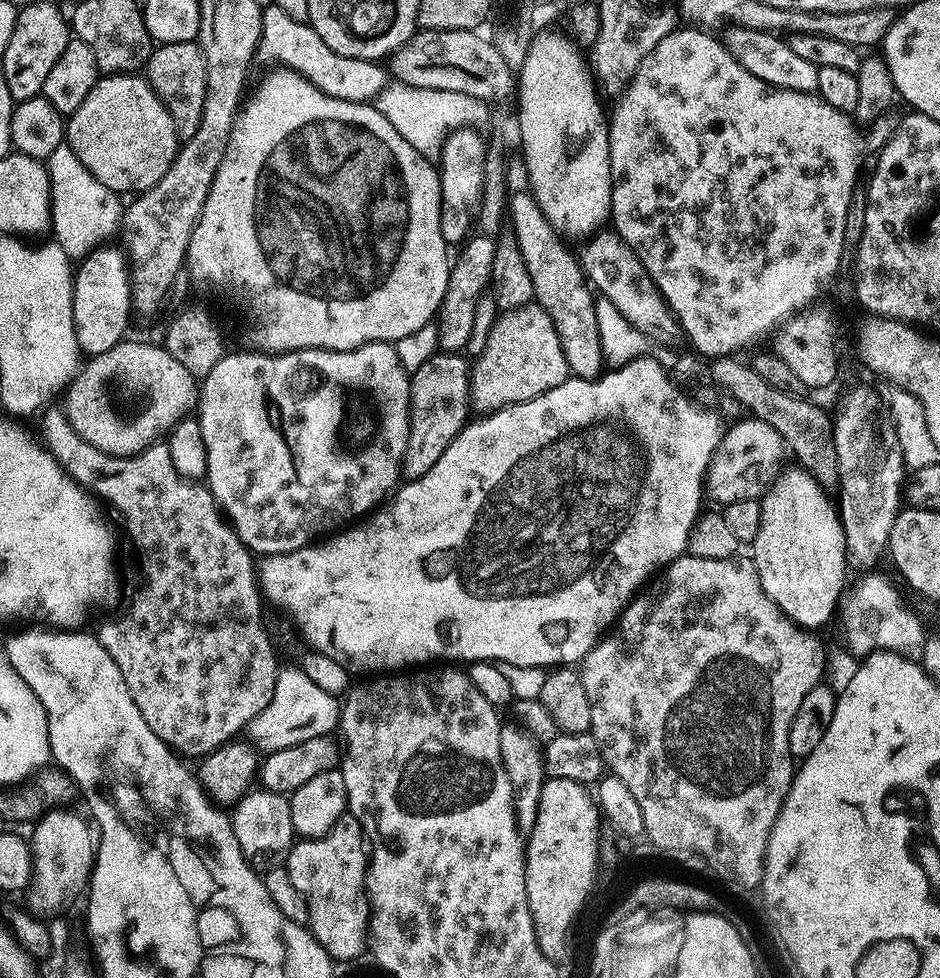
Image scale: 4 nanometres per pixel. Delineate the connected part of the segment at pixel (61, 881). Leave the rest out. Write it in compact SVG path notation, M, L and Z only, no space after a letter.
M71 807L52 808L35 821L30 835L34 888L48 904L68 904L87 889L92 879L92 866L96 863L97 841L94 828Z

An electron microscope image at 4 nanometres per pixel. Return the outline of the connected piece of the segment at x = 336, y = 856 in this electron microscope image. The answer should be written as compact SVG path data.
M346 814L324 836L317 840L297 839L293 843L288 863L286 865L290 874L290 882L302 898L306 898L306 906L310 910L307 927L312 936L328 951L333 961L356 960L360 955L365 955L368 942L368 894L364 890L364 874L368 869L366 841L364 832L360 828L358 818Z

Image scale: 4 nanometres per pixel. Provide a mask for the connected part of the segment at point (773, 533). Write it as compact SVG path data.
M790 468L781 473L760 500L762 526L758 530L758 538L754 538L750 545L750 563L756 568L762 590L766 590L768 597L788 618L804 630L816 630L814 628L822 627L831 618L836 603L837 608L841 603L840 591L844 588L844 572L846 573L844 532L841 530L837 505L828 501L829 493L803 468Z

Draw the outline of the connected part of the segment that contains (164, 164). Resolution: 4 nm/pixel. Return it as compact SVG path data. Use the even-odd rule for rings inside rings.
M104 74L96 81L94 90L86 94L86 102L78 106L66 120L66 142L78 154L82 166L118 194L132 192L139 194L150 190L170 170L177 152L180 151L181 139L176 133L174 118L159 94L152 88L152 83L140 74Z

